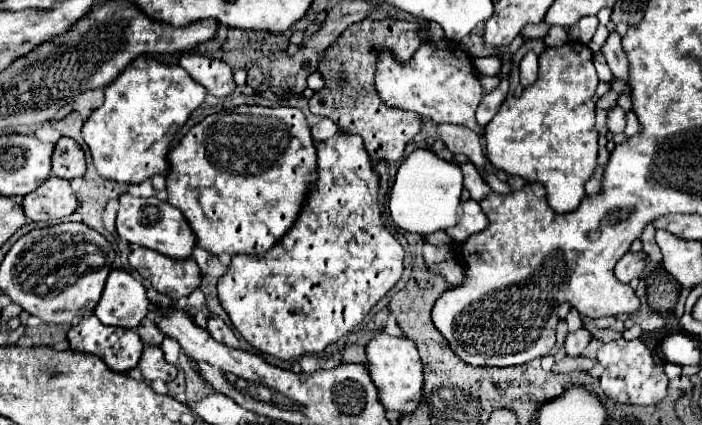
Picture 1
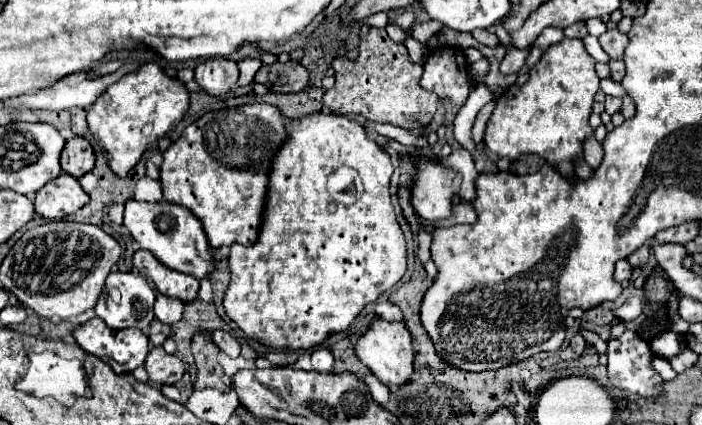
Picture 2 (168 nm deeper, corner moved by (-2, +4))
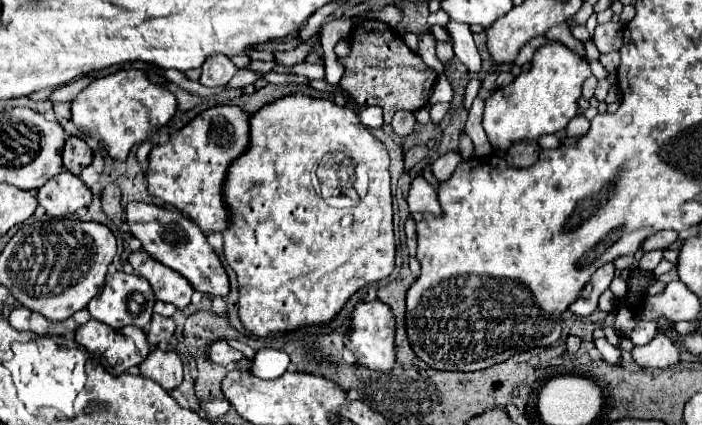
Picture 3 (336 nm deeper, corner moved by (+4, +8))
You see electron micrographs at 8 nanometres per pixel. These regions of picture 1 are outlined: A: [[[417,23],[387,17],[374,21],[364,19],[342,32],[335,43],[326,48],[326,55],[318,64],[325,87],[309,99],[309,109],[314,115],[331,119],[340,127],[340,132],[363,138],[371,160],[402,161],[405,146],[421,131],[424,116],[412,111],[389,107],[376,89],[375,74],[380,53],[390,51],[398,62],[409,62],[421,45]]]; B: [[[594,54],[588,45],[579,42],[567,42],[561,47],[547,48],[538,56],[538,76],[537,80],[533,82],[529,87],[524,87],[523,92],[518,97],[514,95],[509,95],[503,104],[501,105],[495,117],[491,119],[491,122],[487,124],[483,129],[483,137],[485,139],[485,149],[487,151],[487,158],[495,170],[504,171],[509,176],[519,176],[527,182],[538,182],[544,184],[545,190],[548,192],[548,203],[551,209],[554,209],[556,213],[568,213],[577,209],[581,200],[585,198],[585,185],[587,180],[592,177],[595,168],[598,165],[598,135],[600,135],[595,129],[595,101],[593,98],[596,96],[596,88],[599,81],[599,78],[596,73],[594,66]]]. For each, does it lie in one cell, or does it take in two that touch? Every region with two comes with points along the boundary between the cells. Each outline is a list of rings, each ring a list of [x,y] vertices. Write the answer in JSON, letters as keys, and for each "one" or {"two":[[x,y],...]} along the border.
{"A":"one","B":"one"}

